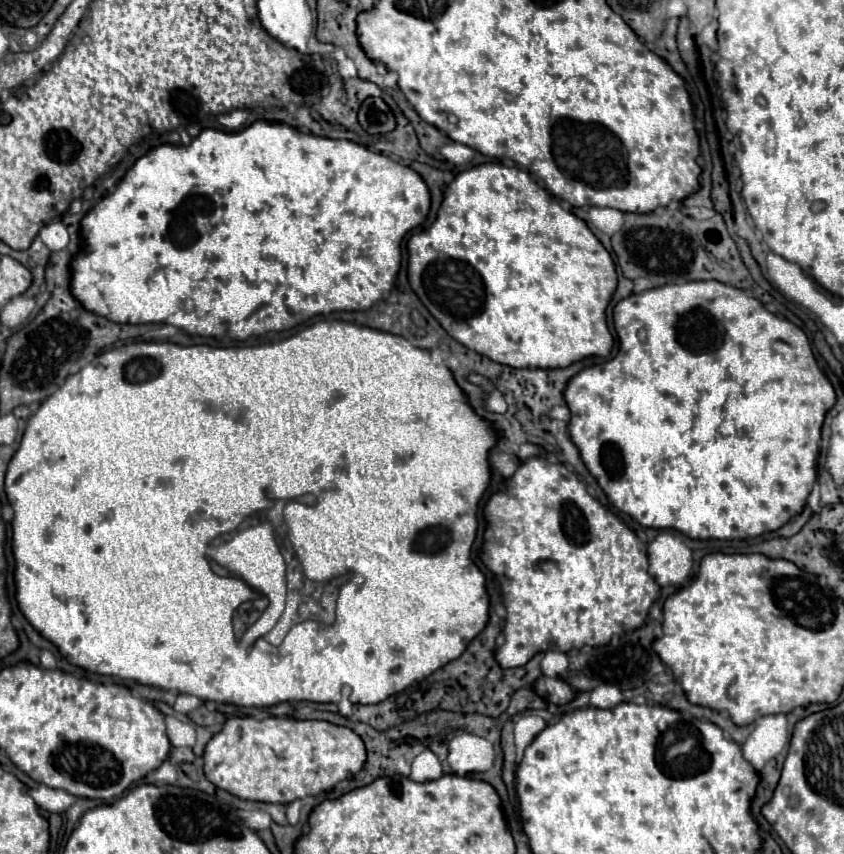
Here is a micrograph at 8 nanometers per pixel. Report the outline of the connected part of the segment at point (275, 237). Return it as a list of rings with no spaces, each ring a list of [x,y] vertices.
[[[257,120],[239,132],[203,130],[189,146],[163,144],[139,158],[117,184],[115,192],[105,196],[93,210],[85,214],[81,220],[85,248],[75,258],[71,290],[75,290],[75,298],[79,298],[87,310],[95,310],[95,314],[103,314],[105,318],[121,324],[165,322],[183,328],[189,334],[233,340],[247,340],[249,336],[259,336],[265,332],[291,330],[313,316],[331,314],[337,310],[369,310],[375,302],[387,298],[401,268],[401,240],[409,230],[425,222],[429,206],[429,188],[413,168],[403,166],[385,154],[371,152],[361,144],[301,134],[289,124],[265,120]]]

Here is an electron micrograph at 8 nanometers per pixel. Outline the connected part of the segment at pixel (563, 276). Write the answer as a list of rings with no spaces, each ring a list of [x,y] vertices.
[[[481,164],[469,168],[455,176],[455,180],[447,186],[445,200],[437,214],[437,220],[423,232],[417,232],[409,238],[409,284],[419,294],[421,302],[427,310],[437,318],[437,322],[453,336],[457,342],[465,344],[469,350],[475,350],[493,362],[507,364],[511,368],[567,368],[589,356],[609,356],[613,350],[613,336],[607,328],[605,310],[609,300],[617,288],[617,272],[611,254],[603,248],[603,244],[595,238],[589,226],[577,218],[573,212],[567,212],[551,198],[551,194],[541,188],[527,172],[519,168],[507,168],[503,164]]]

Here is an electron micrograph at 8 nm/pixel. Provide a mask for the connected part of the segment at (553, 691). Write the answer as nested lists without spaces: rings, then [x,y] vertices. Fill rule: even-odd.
[[[541,676],[535,682],[535,692],[545,702],[553,702],[557,706],[569,704],[577,696],[577,692],[565,680],[561,680],[561,678],[547,678],[547,676]]]

